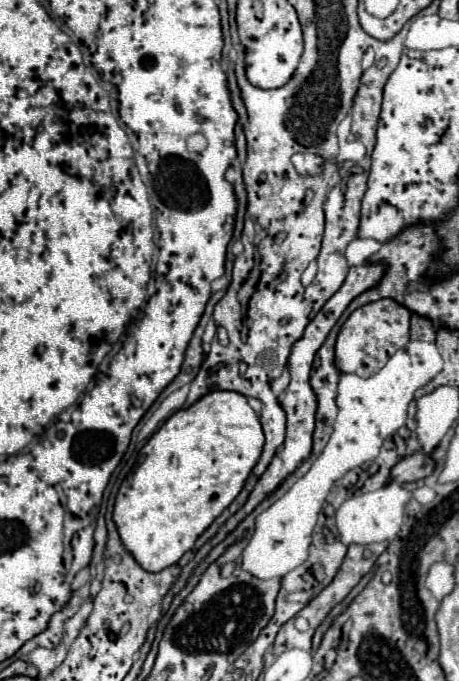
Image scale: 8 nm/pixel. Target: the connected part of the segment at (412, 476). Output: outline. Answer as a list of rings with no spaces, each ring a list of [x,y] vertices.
[[[415,452],[415,454],[405,456],[403,460],[399,460],[393,466],[391,476],[399,484],[407,484],[407,482],[417,482],[421,478],[427,478],[433,472],[433,468],[435,468],[435,462],[429,454]]]

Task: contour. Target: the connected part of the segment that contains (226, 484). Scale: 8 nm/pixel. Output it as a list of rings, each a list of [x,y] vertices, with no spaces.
[[[215,390],[201,396],[189,408],[177,410],[141,448],[141,462],[133,470],[127,484],[121,484],[113,522],[119,538],[135,562],[147,572],[161,572],[175,564],[187,550],[193,548],[195,540],[207,530],[207,526],[235,500],[241,492],[247,476],[257,464],[263,450],[263,430],[257,414],[247,404],[247,398],[233,390]]]

